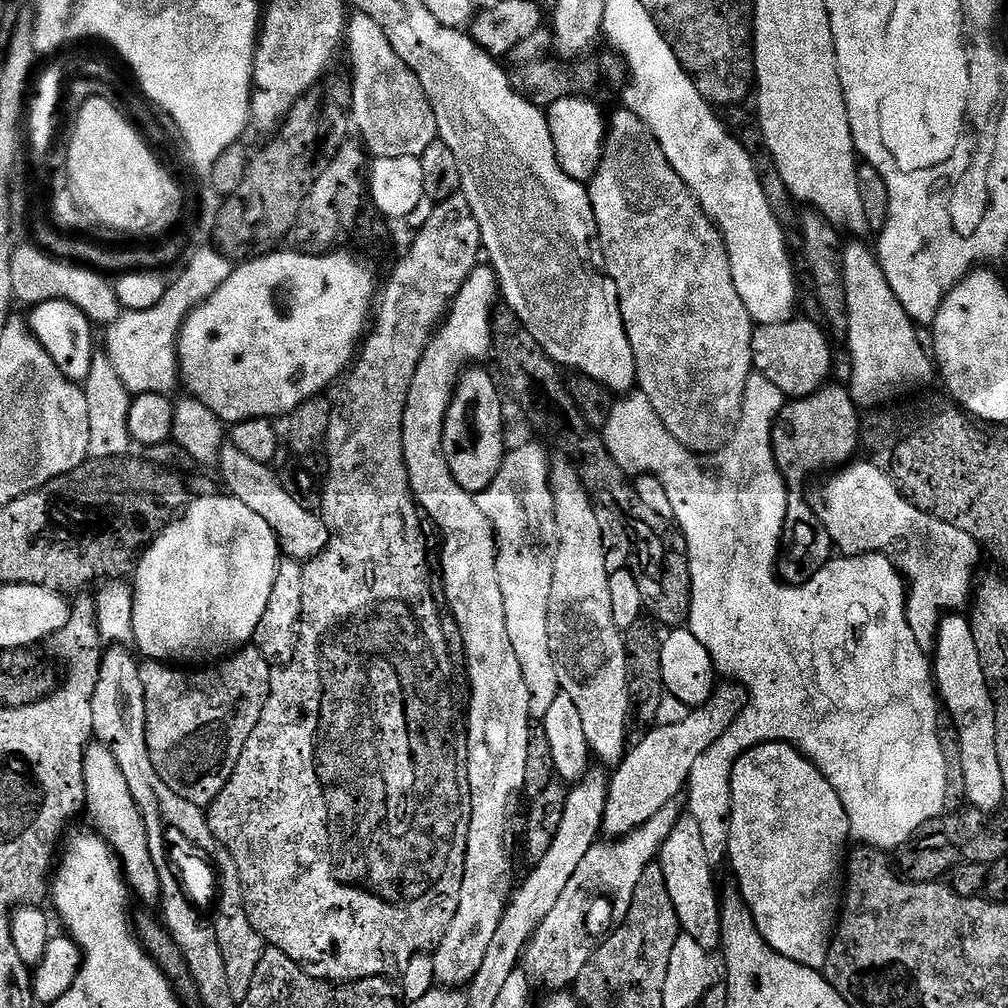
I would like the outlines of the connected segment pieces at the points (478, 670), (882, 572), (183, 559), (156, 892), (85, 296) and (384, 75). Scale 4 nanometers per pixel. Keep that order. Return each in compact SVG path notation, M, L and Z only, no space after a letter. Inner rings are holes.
M478 264L463 284L462 290L451 301L449 311L431 343L420 359L407 395L406 410L403 411L402 446L408 472L408 484L417 507L428 516L439 536L442 537L440 564L444 594L450 606L451 616L462 631L464 653L467 656L466 673L470 680L470 706L466 708L467 780L470 782L471 818L467 835L466 864L463 866L462 889L459 894L458 911L450 922L446 934L440 939L432 954L436 982L441 987L462 988L470 984L474 974L482 968L487 947L494 938L501 916L508 901L508 828L510 806L514 793L520 792L525 784L526 759L529 738L532 733L530 694L522 668L507 633L505 606L501 587L497 582L496 542L492 528L478 508L475 497L458 486L450 474L444 456L445 416L449 402L461 374L473 364L481 363L492 349L492 317L500 298L499 280L496 272L486 264Z
M753 374L746 382L746 394L744 395L744 412L740 416L740 425L736 428L731 440L725 448L721 448L715 453L716 465L711 468L708 464L703 464L699 455L693 454L688 449L681 446L676 441L674 434L666 430L662 418L650 406L650 402L644 397L644 393L636 390L623 398L617 399L610 410L610 418L602 430L604 444L610 450L614 462L625 474L643 474L658 478L662 486L666 488L666 498L670 498L672 507L671 515L676 516L676 524L680 527L680 532L684 535L684 544L688 547L688 568L686 575L690 581L690 599L688 601L688 614L686 617L686 627L688 631L706 646L706 650L712 659L712 667L721 677L735 682L748 693L748 703L737 720L710 746L710 750L703 752L694 762L694 770L690 774L686 785L686 797L688 796L687 811L692 815L694 821L698 822L698 827L702 832L703 845L709 855L709 860L714 866L723 865L726 860L728 850L728 835L730 834L730 818L732 817L732 785L734 783L734 773L737 771L740 759L745 759L746 754L759 744L791 744L798 749L802 755L811 760L812 765L822 773L826 782L834 786L834 794L842 798L842 806L846 810L846 818L850 822L852 831L851 839L861 845L881 850L898 850L908 840L919 832L920 827L929 824L945 811L944 803L948 800L948 760L944 757L944 744L938 734L940 724L940 704L938 693L935 689L934 670L928 655L924 654L913 630L915 628L911 620L908 619L907 612L907 591L903 577L898 573L897 567L889 557L874 552L862 556L838 556L829 559L828 563L818 569L815 574L803 584L785 584L778 575L778 555L776 551L780 548L780 539L786 536L786 521L790 511L788 505L788 488L784 476L780 473L780 468L776 464L776 455L772 449L772 431L776 425L776 420L780 416L786 403L786 397L770 378L759 374Z
M221 494L214 498L195 497L180 513L179 517L167 524L164 531L144 549L135 565L136 580L134 579L134 644L140 647L139 655L150 660L161 662L184 662L180 660L204 660L211 648L232 648L244 646L255 637L258 622L262 622L262 614L270 602L270 590L274 586L276 571L282 559L282 551L277 543L276 535L270 526L249 507L231 494Z
M99 742L89 744L84 751L84 804L96 823L95 831L116 853L135 899L137 896L148 904L157 903L160 900L160 879L150 858L146 822L130 794L130 786L126 786L126 778L122 778L122 770L118 770L118 762L114 762L110 750Z
M17 243L10 258L12 294L19 303L21 300L22 303L28 304L27 306L35 306L51 300L65 300L78 306L78 310L87 314L88 319L96 326L109 326L119 319L122 309L116 297L113 281L107 275L87 266L57 260L56 257L36 247L35 243L27 243Z
M353 15L346 29L346 52L352 55L352 76L350 75L350 116L354 128L360 131L359 139L363 147L375 159L420 157L440 135L434 110L430 106L430 98L426 90L422 90L422 82L412 72L402 58L390 46L382 26L369 16Z

